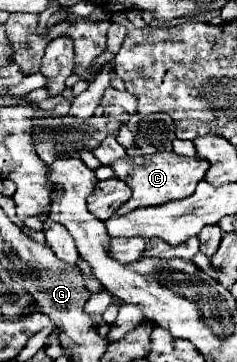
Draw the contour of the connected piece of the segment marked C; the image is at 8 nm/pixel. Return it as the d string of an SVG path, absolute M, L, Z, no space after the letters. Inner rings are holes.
M159 152L155 156L145 156L145 158L117 160L113 164L113 172L133 192L133 196L123 206L117 208L117 214L123 214L123 212L129 212L131 208L161 206L161 204L165 204L169 200L179 200L179 198L191 196L191 192L195 192L197 182L203 180L203 176L207 172L207 160L177 156L173 152Z

